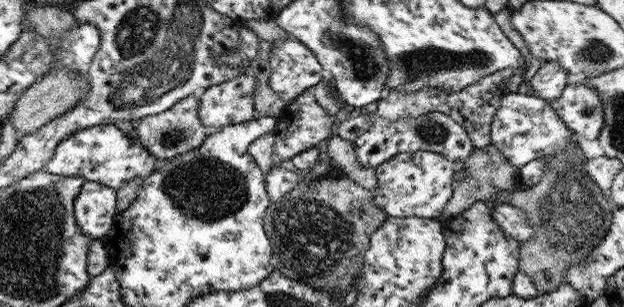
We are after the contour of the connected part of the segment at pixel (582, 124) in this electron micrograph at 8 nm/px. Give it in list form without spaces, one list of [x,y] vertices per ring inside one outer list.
[[[583,83],[568,85],[560,98],[550,103],[568,129],[579,137],[590,141],[601,135],[604,111],[597,92],[591,87]]]

